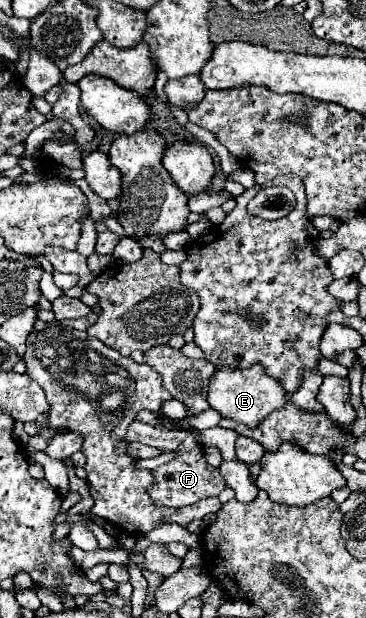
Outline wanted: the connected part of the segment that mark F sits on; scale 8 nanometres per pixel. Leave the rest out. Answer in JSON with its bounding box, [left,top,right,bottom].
[149,436,227,508]

